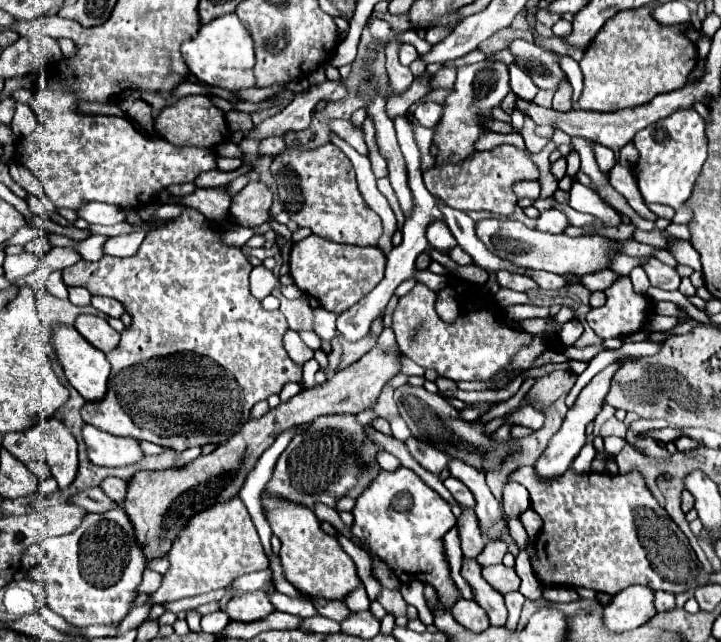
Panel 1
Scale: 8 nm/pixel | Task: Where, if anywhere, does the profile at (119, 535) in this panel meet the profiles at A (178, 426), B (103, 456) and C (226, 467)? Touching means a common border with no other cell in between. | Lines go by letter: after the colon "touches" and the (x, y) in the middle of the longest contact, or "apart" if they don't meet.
A: apart
B: apart
C: touches (134, 535)

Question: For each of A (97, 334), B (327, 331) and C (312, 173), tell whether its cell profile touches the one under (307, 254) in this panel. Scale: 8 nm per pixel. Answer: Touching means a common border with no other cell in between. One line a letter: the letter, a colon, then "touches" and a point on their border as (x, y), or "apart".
A: apart
B: touches (329, 310)
C: touches (342, 243)

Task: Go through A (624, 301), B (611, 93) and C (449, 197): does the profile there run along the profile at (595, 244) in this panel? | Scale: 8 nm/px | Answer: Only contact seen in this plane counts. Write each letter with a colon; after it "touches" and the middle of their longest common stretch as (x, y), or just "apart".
A: apart
B: apart
C: touches (500, 217)

